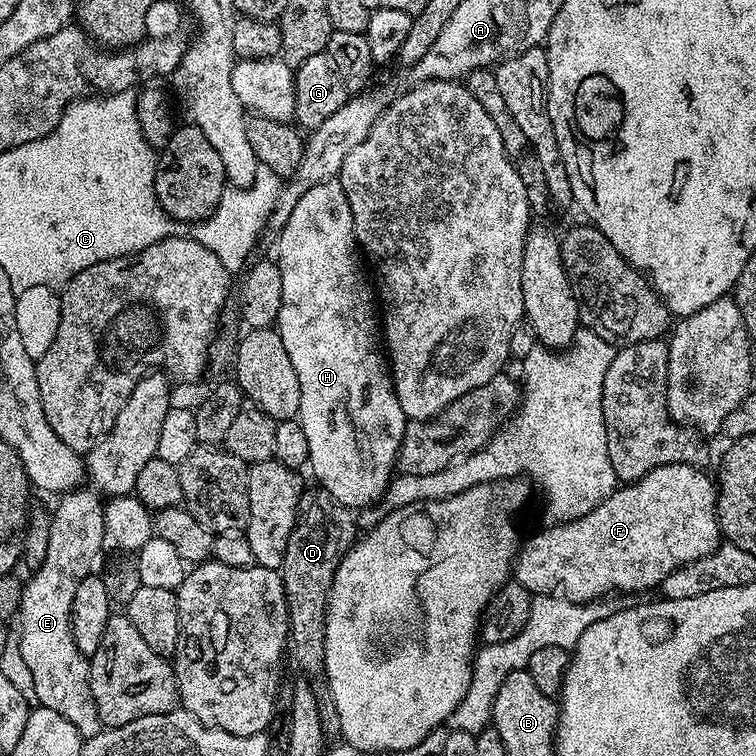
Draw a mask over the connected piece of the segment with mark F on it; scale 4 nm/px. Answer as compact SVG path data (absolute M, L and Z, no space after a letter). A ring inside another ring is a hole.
M671 464L670 466L658 466L654 470L650 470L650 474L646 474L640 480L633 480L625 483L623 486L617 487L615 492L609 494L608 497L594 510L590 510L590 514L586 514L577 520L568 520L565 522L556 522L545 532L540 532L537 536L532 536L528 541L519 545L516 559L514 561L514 580L515 583L521 584L529 594L533 597L537 596L557 596L563 600L569 600L575 604L589 604L591 600L604 600L608 598L611 592L644 592L647 588L653 590L659 589L660 583L676 568L680 568L683 564L690 562L698 562L698 558L706 558L706 554L710 554L714 549L720 547L722 543L722 533L720 523L716 517L716 494L717 485L708 477L709 473L702 468L695 468L689 464Z

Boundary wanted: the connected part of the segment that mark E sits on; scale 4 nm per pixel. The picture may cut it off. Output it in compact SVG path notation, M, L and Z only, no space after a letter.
M82 491L63 493L57 499L60 501L52 512L52 518L50 516L47 521L47 541L43 545L46 558L42 566L27 577L18 613L18 621L20 620L18 639L22 658L30 669L30 674L34 674L36 704L41 708L49 708L55 710L57 714L62 714L66 722L74 722L81 738L87 738L101 732L102 725L98 718L98 706L94 706L94 698L90 694L89 657L82 655L78 646L74 646L72 641L72 603L74 590L78 590L78 582L82 582L82 578L86 578L93 571L92 563L95 562L100 547L106 544L106 535L102 500L92 492Z

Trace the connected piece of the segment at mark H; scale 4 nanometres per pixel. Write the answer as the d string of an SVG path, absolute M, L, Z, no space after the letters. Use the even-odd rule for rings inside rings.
M338 178L318 182L318 186L306 190L306 194L302 194L298 206L294 206L293 212L290 213L290 219L286 221L286 226L280 231L275 244L274 259L282 274L282 302L278 306L278 318L274 327L277 334L282 338L282 346L286 346L286 354L290 354L290 362L294 362L294 374L298 374L298 386L302 390L298 419L302 430L306 430L307 467L312 468L313 474L316 475L315 483L327 490L339 504L345 504L353 510L369 507L383 496L392 480L394 469L397 467L396 455L400 453L400 443L404 437L406 417L396 397L390 365L382 351L382 332L378 327L378 300L374 295L373 285L372 288L368 285L368 280L364 277L359 262L352 260L355 256L358 256L358 245L354 234L354 214L350 214L350 202L346 202L346 190L342 190L342 182ZM300 256L345 256L348 260L336 260L333 264L326 265L325 268L319 268L316 264L304 264L300 268Z

